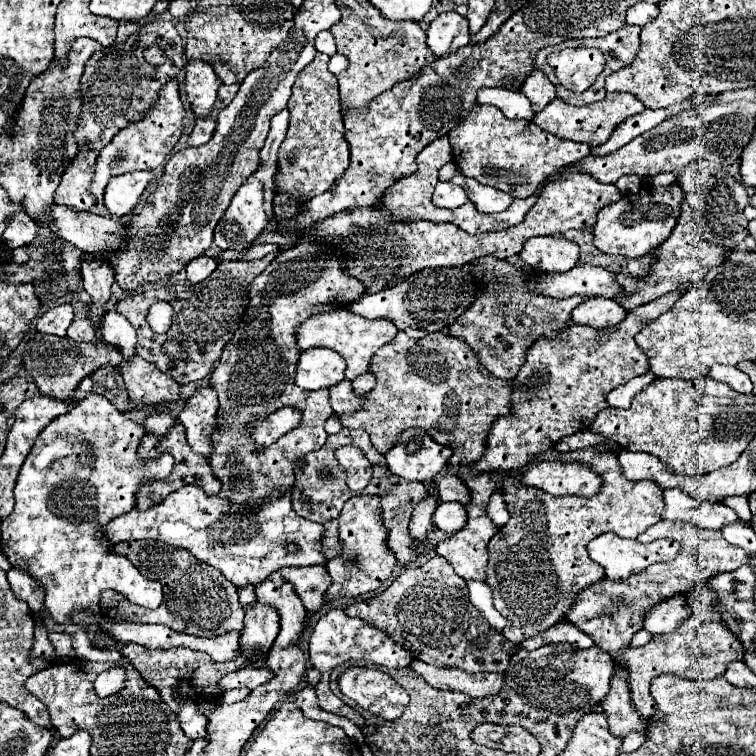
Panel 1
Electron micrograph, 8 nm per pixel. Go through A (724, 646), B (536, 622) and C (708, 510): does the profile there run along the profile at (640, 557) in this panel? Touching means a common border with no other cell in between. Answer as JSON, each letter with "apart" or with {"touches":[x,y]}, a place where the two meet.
{"A":"apart","B":{"touches":[595,537]},"C":"apart"}

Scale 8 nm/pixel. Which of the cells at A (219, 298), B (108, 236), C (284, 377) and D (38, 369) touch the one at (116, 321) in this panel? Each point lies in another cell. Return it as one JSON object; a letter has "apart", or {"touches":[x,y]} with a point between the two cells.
{"A":{"touches":[132,326]},"B":"apart","C":"apart","D":{"touches":[115,349]}}

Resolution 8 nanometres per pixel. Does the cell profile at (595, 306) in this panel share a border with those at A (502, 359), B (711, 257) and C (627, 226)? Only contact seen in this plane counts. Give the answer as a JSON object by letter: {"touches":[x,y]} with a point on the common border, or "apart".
{"A":{"touches":[573,310]},"B":{"touches":[620,305]},"C":"apart"}

